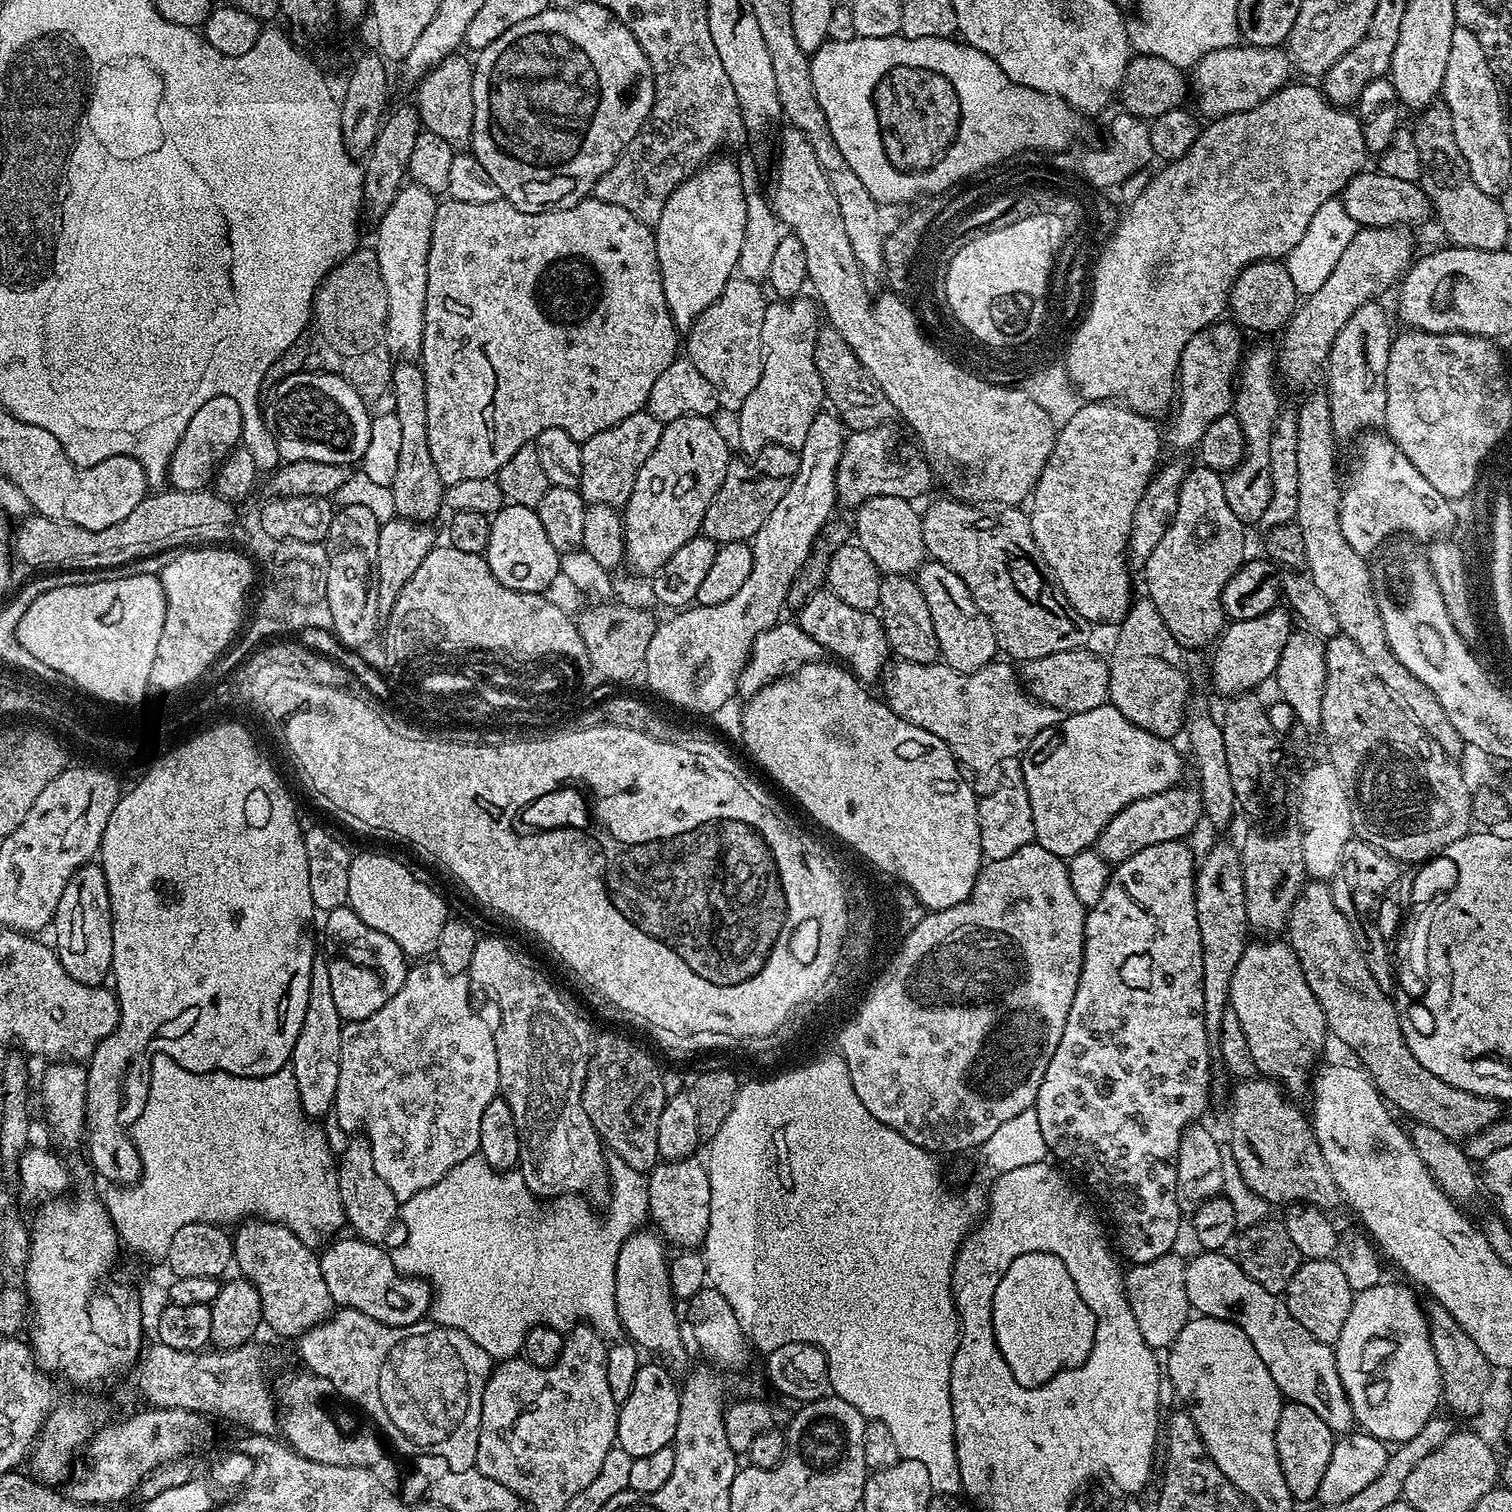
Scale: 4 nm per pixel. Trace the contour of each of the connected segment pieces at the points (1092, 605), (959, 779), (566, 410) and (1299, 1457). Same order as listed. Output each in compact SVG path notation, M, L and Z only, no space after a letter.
M1084 402L1079 405L1077 412L1068 421L1059 425L1056 433L1056 444L1052 447L1050 458L1042 470L1042 474L1036 483L1036 489L1031 494L1030 515L1032 518L1032 537L1050 570L1054 574L1056 584L1066 594L1070 606L1082 614L1089 624L1099 626L1099 624L1119 625L1128 612L1128 607L1132 605L1134 593L1132 593L1132 576L1128 573L1130 565L1130 553L1128 551L1128 539L1130 538L1130 528L1134 522L1134 506L1142 499L1142 494L1146 486L1155 476L1158 465L1161 463L1160 444L1162 448L1162 432L1156 429L1157 421L1151 416L1144 416L1140 412L1134 412L1130 408L1124 407L1120 402Z
M813 662L804 664L795 672L779 676L777 680L771 680L765 688L759 688L757 692L747 697L744 708L744 717L740 720L740 728L744 731L744 744L748 752L825 828L833 832L840 840L849 844L851 851L857 857L863 858L874 869L888 873L901 883L908 885L925 909L935 910L949 908L966 902L966 898L974 890L974 882L980 876L984 851L982 850L982 834L978 830L978 792L964 781L965 773L955 756L934 734L898 718L894 710L890 710L883 699L871 696L865 685L852 675L847 667L839 663L820 664Z
M451 198L441 199L436 205L434 226L430 234L430 254L426 270L426 314L419 354L426 378L426 426L430 438L430 458L434 458L438 478L442 478L445 486L454 482L466 482L466 478L492 478L498 470L502 470L502 466L506 466L506 462L510 462L510 458L514 458L514 454L518 454L518 450L522 450L522 446L533 443L536 436L542 434L542 430L561 428L566 430L566 434L570 434L570 438L583 442L594 438L594 434L602 434L602 430L610 430L610 426L622 422L622 418L630 418L630 414L645 411L655 380L662 374L662 370L666 370L666 366L670 366L673 360L677 359L676 335L678 335L678 329L672 321L670 306L666 306L666 294L662 290L662 274L656 253L656 233L649 225L634 218L630 210L622 210L622 206L614 206L610 202L602 202L595 198L583 200L569 208L555 208L553 212L523 212L503 198L494 202L458 202Z
M1288 1402L1281 1407L1278 1426L1276 1427L1276 1449L1286 1486L1290 1486L1293 1501L1315 1501L1320 1494L1322 1477L1326 1475L1326 1466L1334 1450L1336 1440L1330 1426L1310 1410L1310 1406Z

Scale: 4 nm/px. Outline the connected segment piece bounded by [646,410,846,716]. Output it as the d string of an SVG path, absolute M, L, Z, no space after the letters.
M821 410L810 426L810 434L806 434L806 442L799 448L800 465L789 484L786 494L782 494L782 502L774 506L770 518L762 522L762 530L752 537L752 569L750 578L742 582L742 590L734 594L726 602L718 606L689 606L677 611L669 620L661 619L654 630L654 638L650 638L647 646L647 687L652 687L656 696L661 696L668 704L681 708L684 712L697 712L700 716L708 716L716 712L728 699L738 692L738 681L744 663L752 652L752 644L756 636L768 628L772 628L781 619L780 611L785 611L788 603L790 582L794 582L794 574L802 570L802 562L806 562L806 554L810 554L810 546L828 520L833 519L832 507L837 507L836 471L838 458L842 458L842 446L846 429L840 417L828 410Z

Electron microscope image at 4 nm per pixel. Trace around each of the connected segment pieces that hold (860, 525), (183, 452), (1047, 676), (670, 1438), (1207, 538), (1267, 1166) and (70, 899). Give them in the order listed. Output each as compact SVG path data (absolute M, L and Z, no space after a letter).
M872 496L865 504L855 509L855 539L862 546L862 550L866 550L866 554L874 558L874 566L878 566L881 574L906 576L915 573L916 569L925 563L921 513L912 508L915 507L902 498Z
M229 396L210 398L202 410L194 413L194 418L186 426L186 434L178 442L168 463L167 483L178 490L204 490L213 483L216 469L241 443L240 435L244 432L246 418L238 410L238 402Z
M1087 647L1066 650L1058 654L1046 654L1046 658L1023 661L1022 683L1036 700L1042 700L1062 714L1094 710L1109 703L1108 660L1088 652Z
M641 1363L638 1374L634 1374L634 1387L618 1408L616 1444L633 1458L642 1454L655 1454L669 1447L676 1439L680 1388L678 1380L663 1368L663 1363L660 1364Z
M1203 466L1188 471L1178 494L1178 510L1162 534L1162 542L1142 564L1148 579L1147 599L1158 606L1181 648L1204 648L1223 633L1226 617L1220 595L1246 559L1244 532L1245 525L1226 502L1224 476Z
M1244 1078L1239 1081L1240 1084L1232 1092L1232 1145L1230 1145L1230 1151L1233 1157L1237 1160L1238 1170L1241 1172L1242 1178L1246 1182L1246 1186L1250 1188L1255 1194L1258 1194L1264 1200L1268 1201L1269 1205L1276 1206L1287 1206L1297 1202L1303 1202L1305 1204L1315 1204L1318 1208L1323 1208L1325 1210L1332 1210L1332 1207L1336 1203L1341 1203L1342 1197L1340 1191L1336 1189L1336 1183L1334 1178L1330 1174L1330 1170L1326 1166L1326 1158L1322 1158L1322 1150L1318 1146L1318 1138L1314 1134L1312 1129L1311 1119L1299 1108L1299 1103L1293 1102L1286 1095L1283 1088L1276 1083L1275 1080L1269 1080L1267 1078Z
M99 863L83 864L77 868L75 874L70 878L70 882L66 882L66 890L56 907L55 928L54 947L66 974L70 974L70 978L83 984L103 985L109 979L112 970L112 907L110 906L110 894L106 886L104 869L100 867Z

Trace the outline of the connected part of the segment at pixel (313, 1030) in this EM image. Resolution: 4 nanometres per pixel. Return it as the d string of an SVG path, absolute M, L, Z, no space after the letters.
M315 953L310 972L310 991L307 995L306 1015L298 1032L298 1039L292 1051L290 1071L298 1086L298 1098L305 1116L321 1118L333 1111L338 1094L338 1070L342 1058L342 1034L344 1021L338 1014L331 989L330 970L327 955Z

